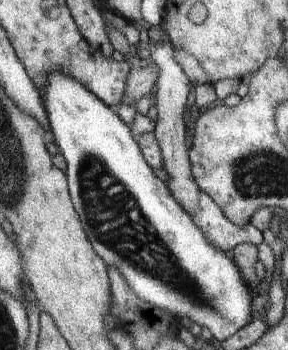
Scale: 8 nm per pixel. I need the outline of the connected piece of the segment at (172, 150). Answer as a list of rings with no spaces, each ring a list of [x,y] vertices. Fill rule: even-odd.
[[[170,40],[167,44],[152,47],[152,49],[149,44],[144,42],[140,49],[150,50],[147,55],[152,58],[153,63],[159,70],[159,77],[153,93],[154,105],[157,108],[157,121],[153,133],[161,150],[163,168],[168,174],[168,181],[165,182],[165,186],[172,193],[180,208],[188,213],[192,222],[202,231],[206,240],[218,250],[226,252],[226,250],[232,250],[242,243],[252,243],[260,246],[263,242],[262,233],[264,230],[270,229],[272,210],[268,207],[261,208],[251,216],[250,224],[244,227],[238,226],[224,216],[218,205],[203,190],[198,188],[194,180],[188,156],[189,148],[186,147],[185,137],[187,130],[185,126],[185,120],[187,119],[186,100],[192,84],[174,59],[172,49],[174,48],[172,48]]]

